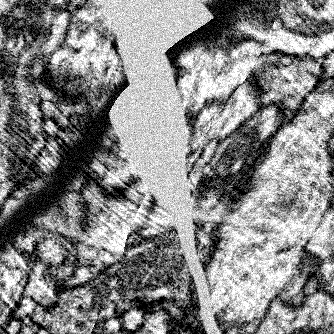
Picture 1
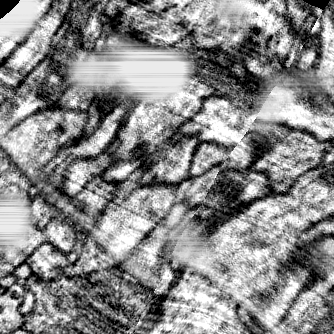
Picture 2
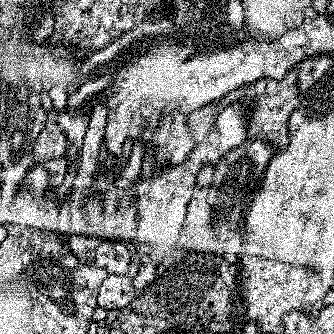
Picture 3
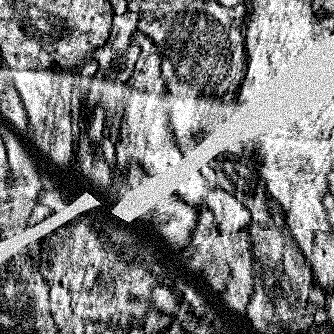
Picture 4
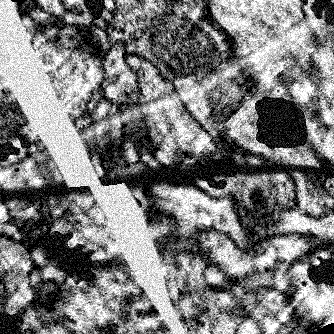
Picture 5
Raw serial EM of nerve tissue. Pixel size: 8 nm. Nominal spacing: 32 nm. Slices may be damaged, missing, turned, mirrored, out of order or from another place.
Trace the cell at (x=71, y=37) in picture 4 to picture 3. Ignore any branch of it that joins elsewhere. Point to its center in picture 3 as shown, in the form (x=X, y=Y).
(x=63, y=292)

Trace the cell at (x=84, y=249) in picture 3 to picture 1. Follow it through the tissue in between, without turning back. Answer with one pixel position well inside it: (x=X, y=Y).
(x=25, y=241)

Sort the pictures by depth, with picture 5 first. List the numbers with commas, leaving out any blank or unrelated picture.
5, 4, 1, 2, 3

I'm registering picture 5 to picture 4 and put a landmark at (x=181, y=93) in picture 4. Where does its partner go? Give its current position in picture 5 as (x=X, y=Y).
(x=187, y=85)

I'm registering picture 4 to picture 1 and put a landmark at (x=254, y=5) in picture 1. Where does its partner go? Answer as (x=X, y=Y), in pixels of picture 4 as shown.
(x=200, y=323)

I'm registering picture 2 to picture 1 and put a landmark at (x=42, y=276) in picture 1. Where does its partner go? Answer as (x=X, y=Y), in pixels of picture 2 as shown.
(x=46, y=252)

